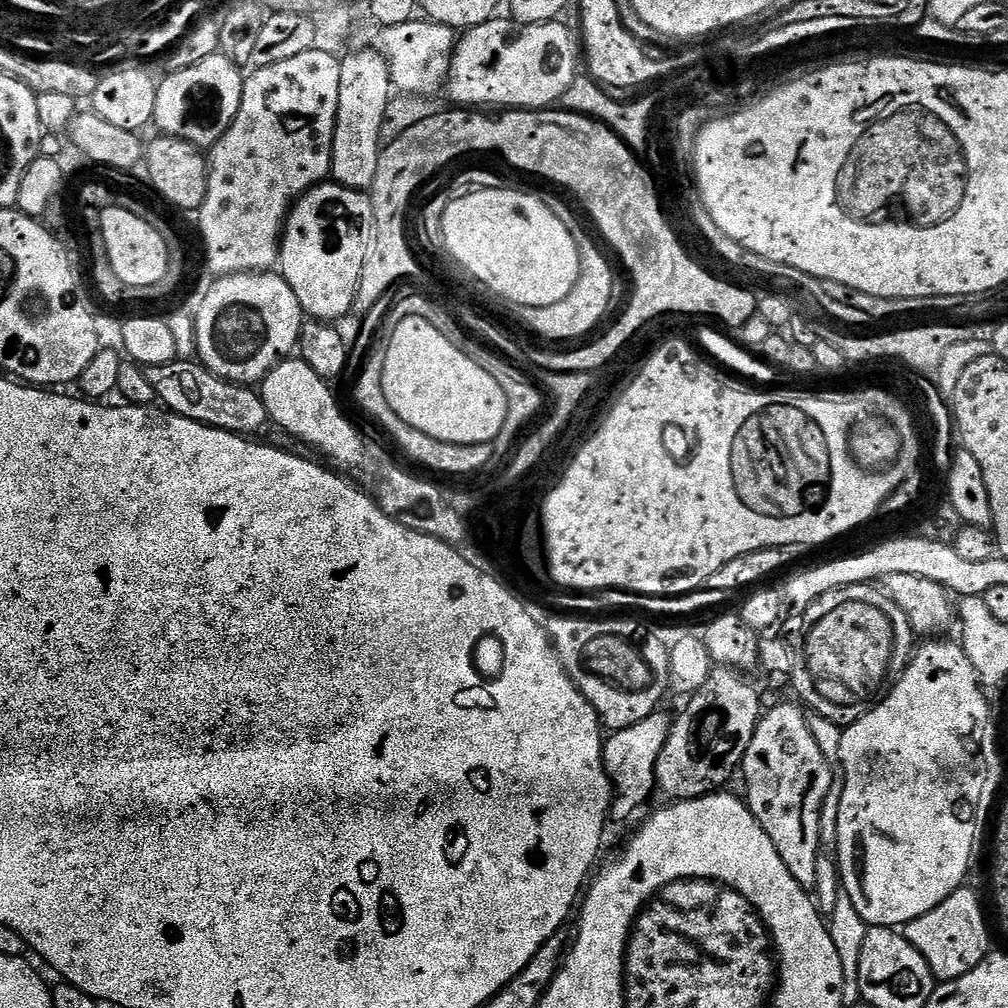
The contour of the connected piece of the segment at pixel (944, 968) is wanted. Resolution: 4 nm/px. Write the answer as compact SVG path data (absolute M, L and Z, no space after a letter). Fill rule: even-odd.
M961 886L954 894L950 894L950 898L946 898L946 902L934 906L934 910L930 910L930 914L922 914L922 918L914 918L909 924L903 925L902 934L916 947L918 954L922 954L922 958L926 958L933 976L940 982L957 980L962 978L962 974L970 974L970 970L974 970L974 966L982 963L984 957L990 952L988 924L984 921L984 908L980 905L979 898L968 889L968 886Z

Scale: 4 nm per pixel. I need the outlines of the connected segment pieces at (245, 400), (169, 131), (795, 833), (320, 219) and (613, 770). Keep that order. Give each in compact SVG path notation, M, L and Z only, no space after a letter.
M174 359L169 364L147 369L147 373L157 401L167 411L176 412L179 416L243 436L257 435L256 432L269 423L262 397L253 387L224 380L195 359Z
M215 54L198 62L198 66L190 66L186 70L168 72L165 80L157 83L158 98L154 102L152 124L160 127L165 137L185 140L198 149L210 150L226 134L226 130L234 122L238 114L238 106L242 106L242 90L246 79L241 65L235 64L229 56Z
M780 704L769 712L767 709L761 715L756 736L750 742L750 750L746 750L744 755L742 776L744 772L744 784L748 787L747 806L762 826L762 830L766 830L770 842L774 842L778 858L786 862L786 870L794 874L794 878L803 888L812 890L816 887L818 858L822 851L820 843L822 808L826 802L826 794L830 794L834 773L832 773L833 761L826 754L822 754L822 746L814 742L814 734L808 725L809 717L804 716L805 709L800 708L795 708L792 704Z
M325 182L308 189L293 203L280 238L278 272L290 286L290 290L294 290L294 298L298 298L305 317L321 322L340 322L336 320L352 312L352 303L356 301L356 291L360 285L362 262L368 249L372 215L372 201L363 191L343 188L335 182Z
M664 710L651 712L642 722L634 722L634 726L626 726L622 730L612 732L604 742L604 768L612 780L611 819L628 820L656 792L656 763L658 754L662 754L662 746L666 746L668 736L672 732L674 720Z

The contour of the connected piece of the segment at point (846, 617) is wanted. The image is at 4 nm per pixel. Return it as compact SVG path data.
M871 583L866 584L850 584L842 588L835 589L831 592L827 592L820 600L816 600L808 607L806 613L807 619L816 620L812 624L812 629L808 632L808 637L804 640L804 652L802 648L802 660L808 663L808 676L812 679L812 684L800 684L796 688L796 692L805 700L803 703L807 705L815 715L824 716L828 720L832 720L835 724L841 726L847 726L853 724L858 718L862 718L864 713L869 712L872 708L875 708L880 703L882 697L885 695L886 688L883 688L883 684L887 685L889 682L895 682L900 679L900 676L908 668L908 662L914 655L914 633L910 622L906 618L906 614L902 614L902 610L898 610L898 606L890 599L884 591L879 587L873 586Z

